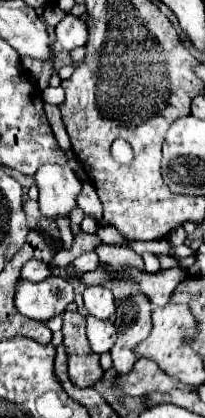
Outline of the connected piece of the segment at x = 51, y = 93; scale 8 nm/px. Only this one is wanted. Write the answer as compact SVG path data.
M47 87L45 91L43 91L43 99L45 99L45 103L51 103L51 105L61 105L63 103L63 97L65 97L65 93L63 93L63 87Z

